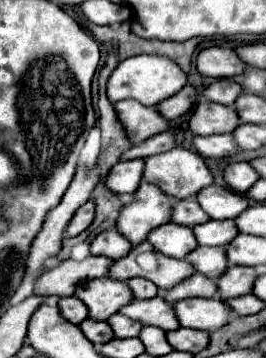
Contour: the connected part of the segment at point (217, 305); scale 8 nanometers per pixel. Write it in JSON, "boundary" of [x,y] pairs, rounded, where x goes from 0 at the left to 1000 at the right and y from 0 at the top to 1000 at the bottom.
{"boundary":[[[684,835],[654,846],[654,863],[669,869],[669,897],[684,913],[782,930],[842,913],[872,885],[872,863],[820,835]]]}

